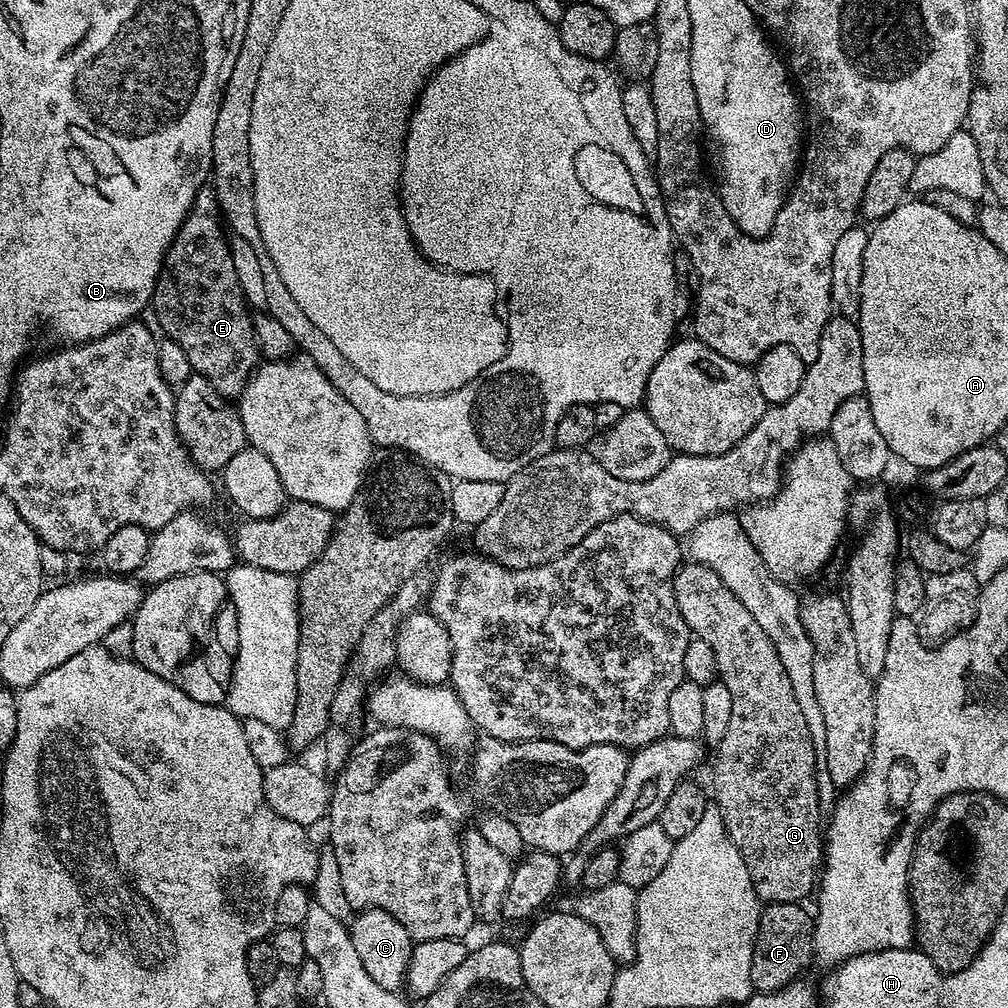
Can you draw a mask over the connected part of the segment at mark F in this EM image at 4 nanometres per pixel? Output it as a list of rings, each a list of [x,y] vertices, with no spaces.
[[[768,904],[761,911],[754,954],[750,962],[750,978],[756,992],[773,992],[799,981],[804,967],[813,963],[812,925],[814,916],[800,904]]]

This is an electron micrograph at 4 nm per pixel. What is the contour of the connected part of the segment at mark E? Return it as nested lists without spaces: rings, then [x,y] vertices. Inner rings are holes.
[[[205,186],[196,195],[196,203],[186,214],[178,234],[172,239],[172,244],[164,256],[164,265],[160,268],[152,291],[150,312],[156,315],[156,320],[164,331],[163,335],[182,348],[189,359],[192,372],[207,378],[210,386],[214,386],[220,396],[236,398],[246,387],[262,357],[252,329],[253,313],[245,301],[242,286],[238,286],[238,274],[234,274],[234,258],[228,241],[226,224],[222,219],[215,191]]]

